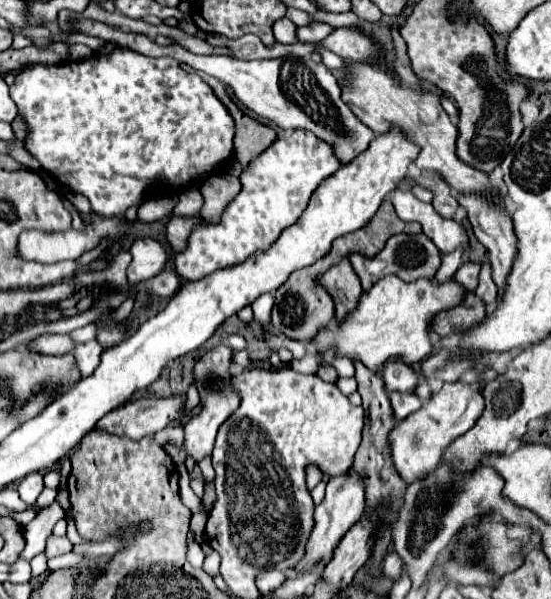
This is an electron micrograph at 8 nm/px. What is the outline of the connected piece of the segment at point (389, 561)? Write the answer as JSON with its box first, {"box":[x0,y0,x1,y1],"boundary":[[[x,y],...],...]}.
{"box":[384,547,402,581],"boundary":[[[390,547],[390,551],[386,551],[386,561],[384,561],[384,573],[396,581],[398,575],[402,571],[402,559],[398,559],[398,553],[394,551],[394,547]]]}

